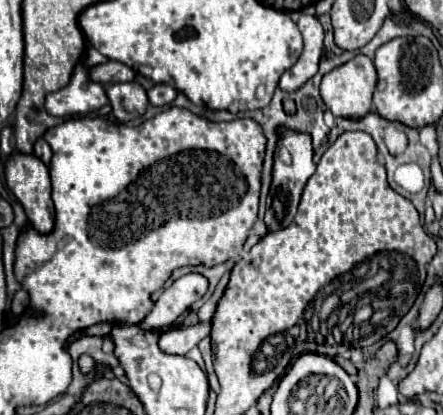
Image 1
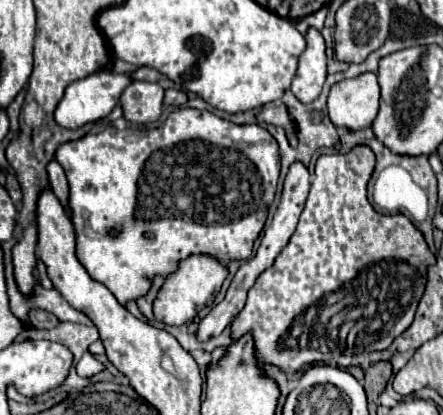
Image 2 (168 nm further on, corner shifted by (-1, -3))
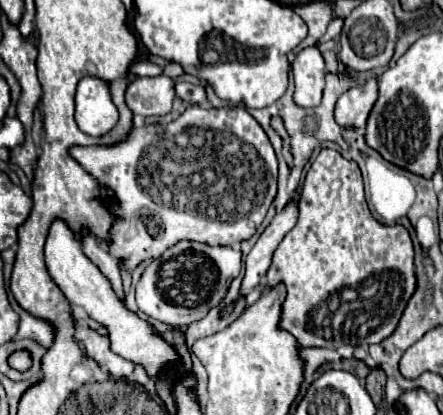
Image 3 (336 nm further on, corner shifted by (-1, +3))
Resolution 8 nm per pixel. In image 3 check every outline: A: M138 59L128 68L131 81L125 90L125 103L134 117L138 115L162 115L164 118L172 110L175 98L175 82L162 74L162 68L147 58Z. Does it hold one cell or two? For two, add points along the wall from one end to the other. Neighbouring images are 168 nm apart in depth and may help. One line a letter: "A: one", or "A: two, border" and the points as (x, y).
A: two, border (161, 74), (153, 76), (136, 75), (131, 78)

